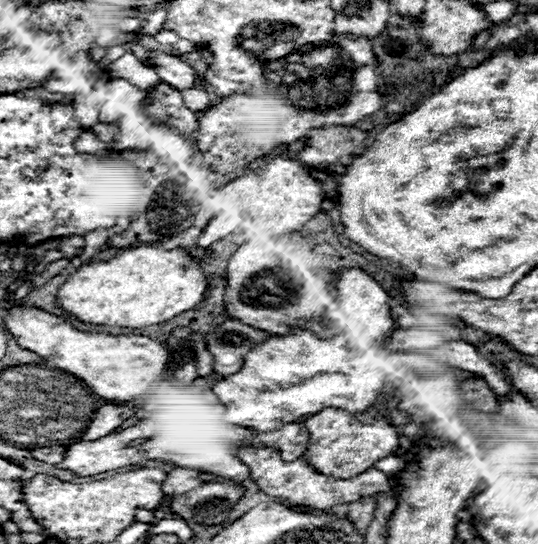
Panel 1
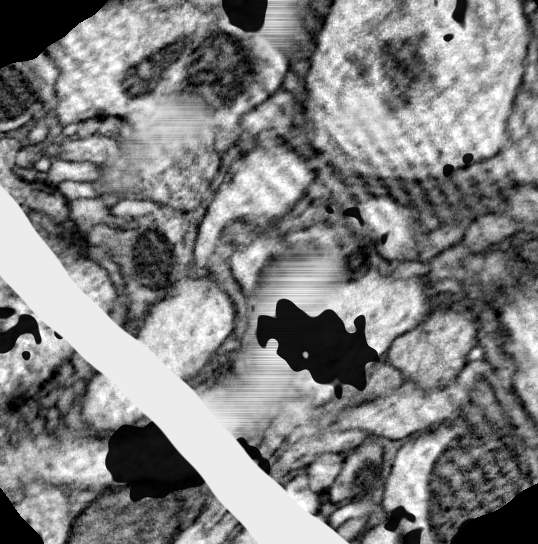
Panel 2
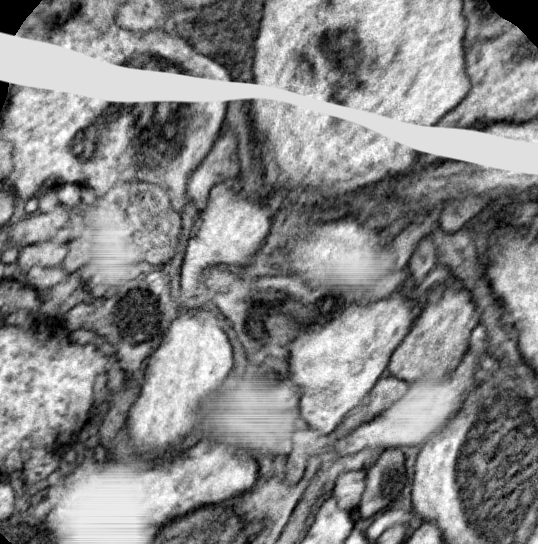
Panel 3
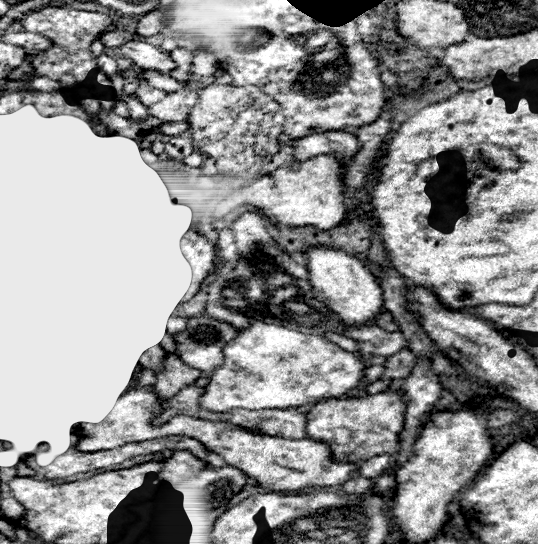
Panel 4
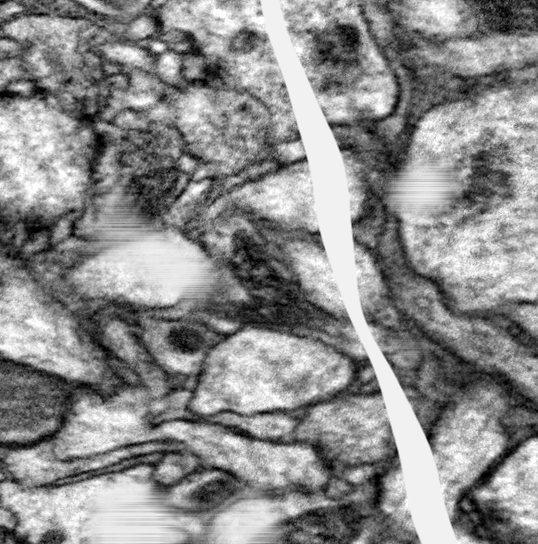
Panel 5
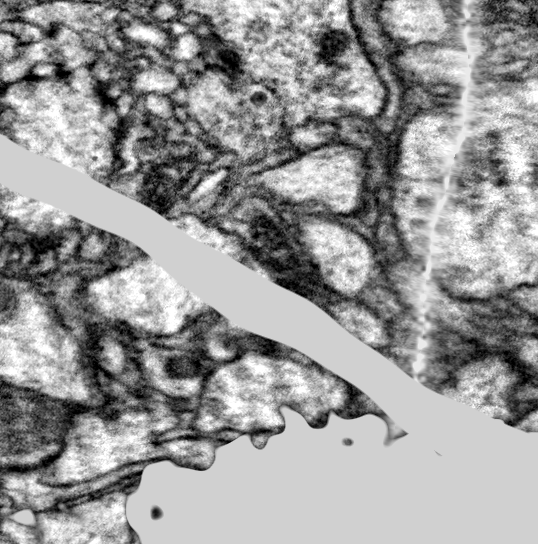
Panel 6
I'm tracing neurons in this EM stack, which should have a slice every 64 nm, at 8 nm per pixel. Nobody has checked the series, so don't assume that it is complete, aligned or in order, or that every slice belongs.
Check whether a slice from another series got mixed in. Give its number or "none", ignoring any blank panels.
none

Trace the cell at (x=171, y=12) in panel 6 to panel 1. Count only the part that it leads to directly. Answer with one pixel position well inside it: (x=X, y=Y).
(x=129, y=25)

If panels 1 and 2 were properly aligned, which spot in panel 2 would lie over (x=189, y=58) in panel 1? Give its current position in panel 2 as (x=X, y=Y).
(x=102, y=132)

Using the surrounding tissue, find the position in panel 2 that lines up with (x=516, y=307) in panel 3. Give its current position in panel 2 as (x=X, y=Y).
(x=519, y=340)

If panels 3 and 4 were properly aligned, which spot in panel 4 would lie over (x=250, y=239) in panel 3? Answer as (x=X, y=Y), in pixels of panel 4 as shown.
(x=308, y=219)

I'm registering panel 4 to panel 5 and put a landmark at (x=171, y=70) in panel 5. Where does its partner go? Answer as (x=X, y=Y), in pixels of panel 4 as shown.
(x=181, y=67)

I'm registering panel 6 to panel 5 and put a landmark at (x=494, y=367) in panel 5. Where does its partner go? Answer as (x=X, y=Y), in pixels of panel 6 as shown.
(x=495, y=346)

